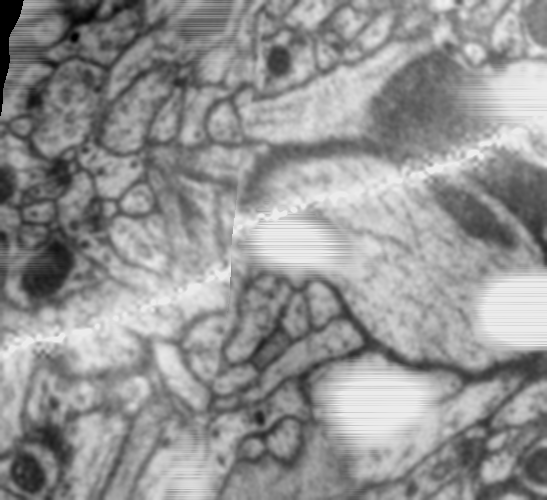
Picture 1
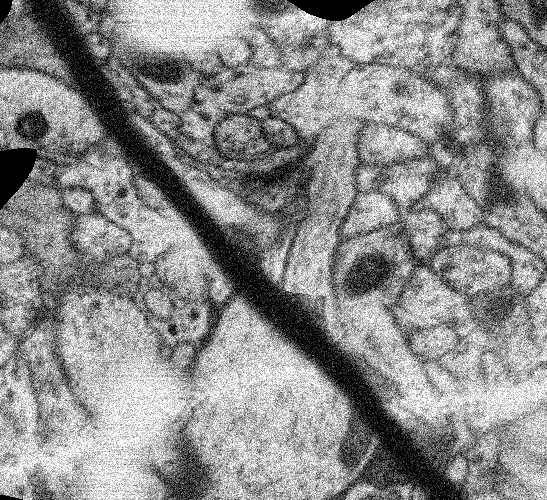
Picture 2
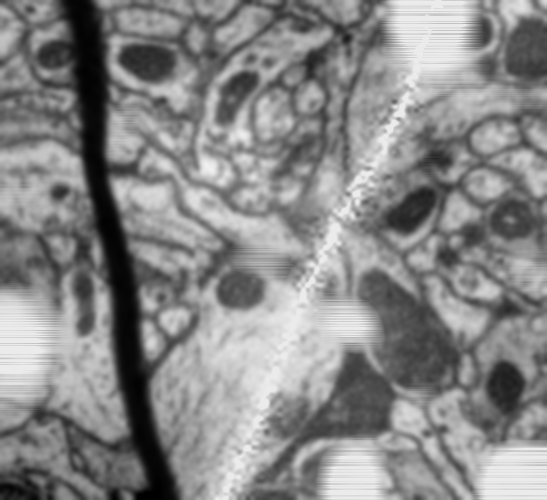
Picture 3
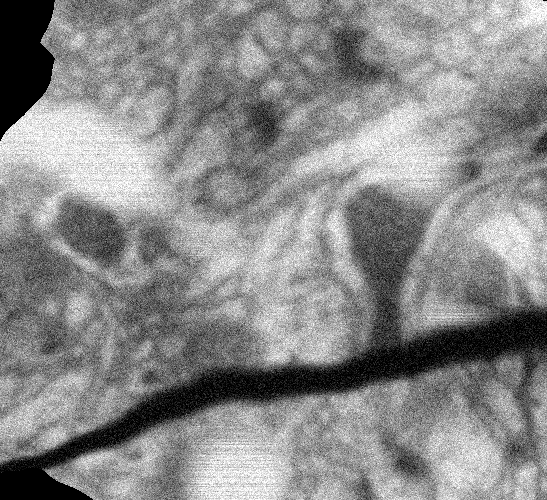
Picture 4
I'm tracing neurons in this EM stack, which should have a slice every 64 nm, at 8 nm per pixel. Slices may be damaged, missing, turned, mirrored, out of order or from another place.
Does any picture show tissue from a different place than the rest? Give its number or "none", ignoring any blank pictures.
4

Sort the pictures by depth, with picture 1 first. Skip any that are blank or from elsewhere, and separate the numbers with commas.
1, 2, 3

